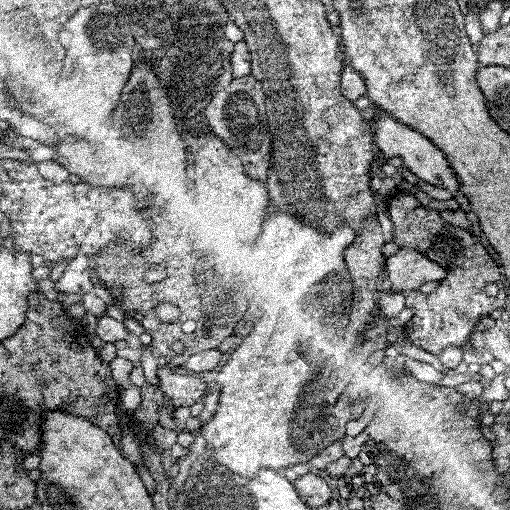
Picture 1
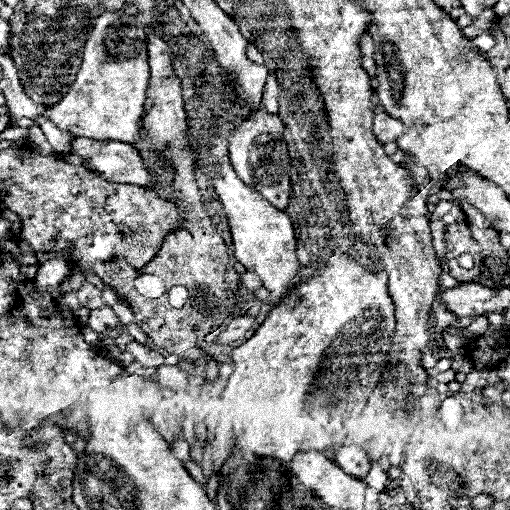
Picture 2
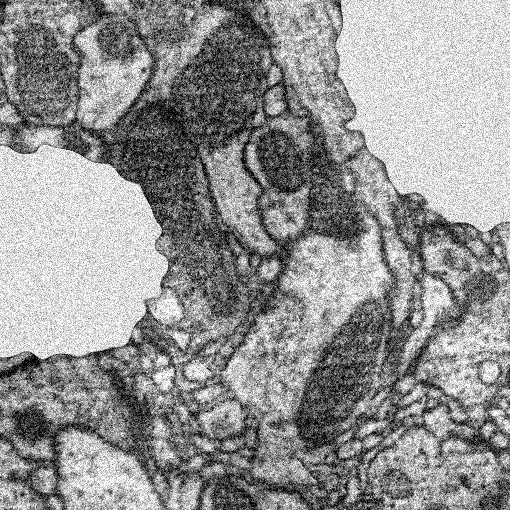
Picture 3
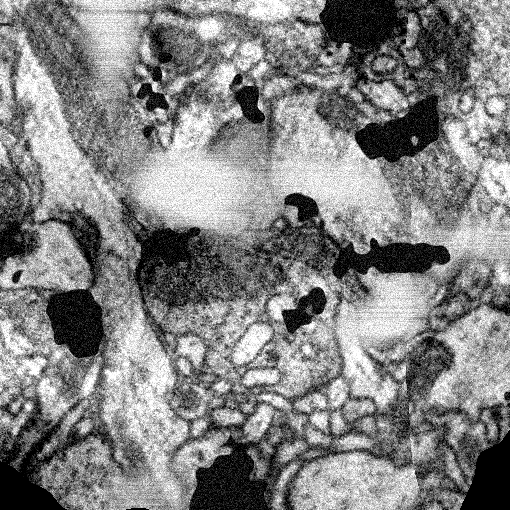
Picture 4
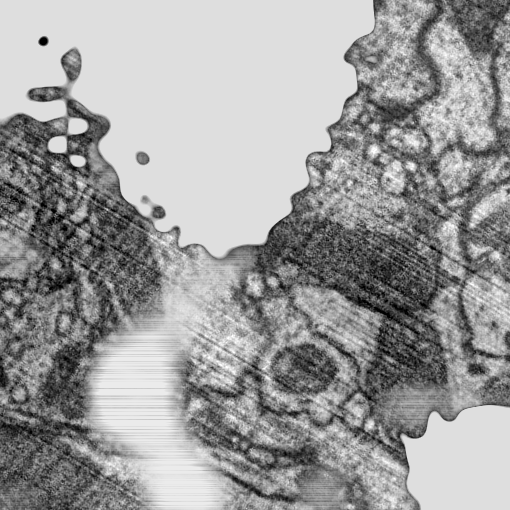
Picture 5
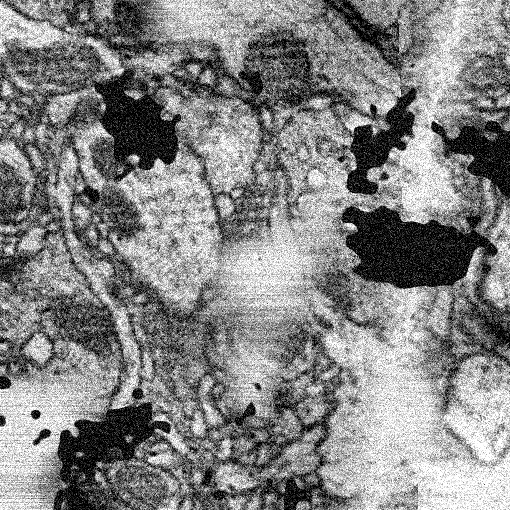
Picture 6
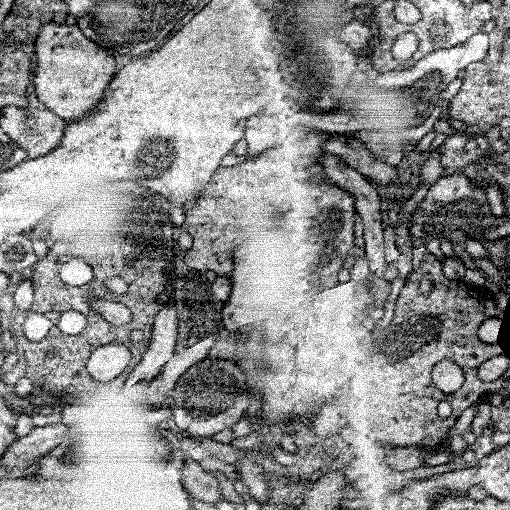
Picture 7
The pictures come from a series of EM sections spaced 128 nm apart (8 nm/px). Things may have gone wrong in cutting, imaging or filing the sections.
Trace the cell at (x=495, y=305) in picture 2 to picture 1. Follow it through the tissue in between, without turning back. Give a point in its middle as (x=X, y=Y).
(x=410, y=270)

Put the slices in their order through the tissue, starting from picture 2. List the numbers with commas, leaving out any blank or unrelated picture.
2, 1, 3, 5, 4, 7, 6

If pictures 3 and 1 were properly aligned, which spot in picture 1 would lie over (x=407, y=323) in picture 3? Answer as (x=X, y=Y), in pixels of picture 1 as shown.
(x=375, y=284)

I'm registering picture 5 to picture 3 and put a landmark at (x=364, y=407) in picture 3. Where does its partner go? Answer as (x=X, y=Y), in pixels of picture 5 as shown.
(x=87, y=236)

